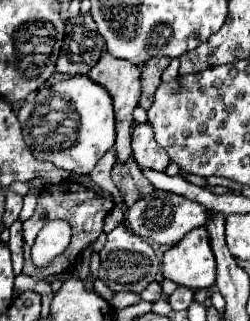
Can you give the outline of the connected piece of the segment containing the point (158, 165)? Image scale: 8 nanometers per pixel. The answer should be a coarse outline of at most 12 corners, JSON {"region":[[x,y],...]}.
{"region":[[150,122],[132,132],[132,156],[140,168],[166,170],[170,156]]}

